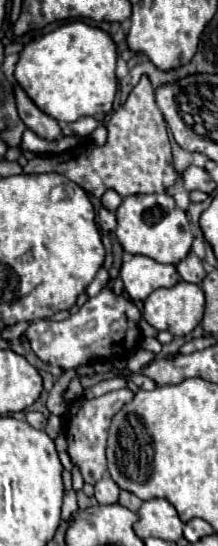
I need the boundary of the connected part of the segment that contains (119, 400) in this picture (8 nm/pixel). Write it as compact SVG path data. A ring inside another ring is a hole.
M129 388L123 390L113 390L107 392L99 398L89 398L83 400L83 404L79 406L77 414L69 416L69 420L65 422L65 438L67 438L67 452L73 460L73 464L79 468L83 480L87 484L95 484L99 482L99 478L103 478L103 474L107 472L107 460L105 460L105 444L107 444L107 432L111 426L111 418L127 404L131 402L135 394Z

